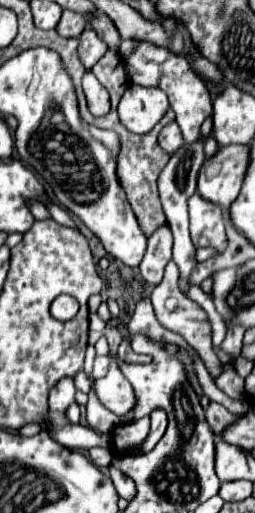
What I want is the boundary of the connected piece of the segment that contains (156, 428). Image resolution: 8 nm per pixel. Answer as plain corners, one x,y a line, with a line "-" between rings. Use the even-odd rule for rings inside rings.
154,409
154,411
150,413
150,419
152,419
150,435
148,435
148,439
144,441
144,445
140,447
140,453
148,453
148,451
160,441
160,437
164,435
164,431
166,431
166,427
168,427
168,417
164,415
164,409

